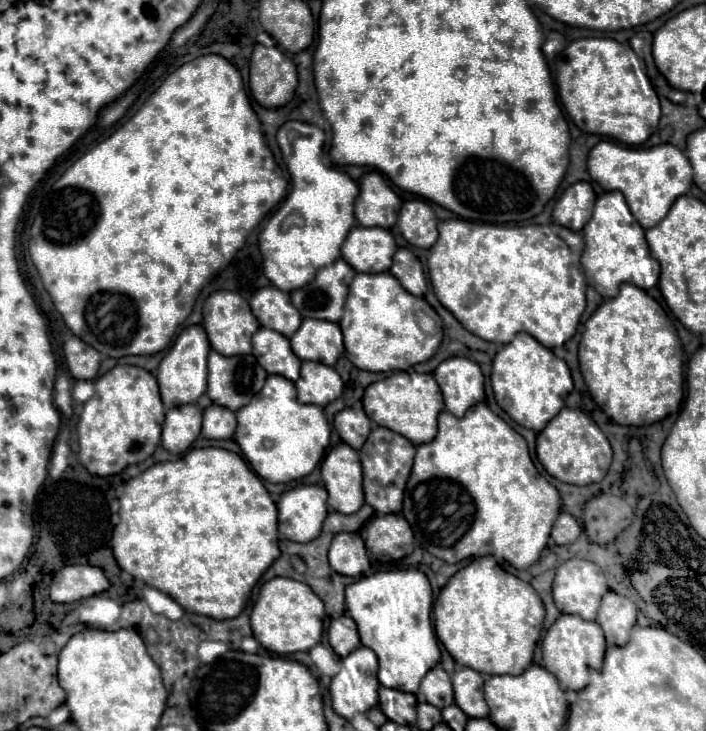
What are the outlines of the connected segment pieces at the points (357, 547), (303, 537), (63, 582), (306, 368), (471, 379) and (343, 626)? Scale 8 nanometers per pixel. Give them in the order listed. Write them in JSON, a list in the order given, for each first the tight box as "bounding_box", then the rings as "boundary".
[{"bounding_box":[329,533,369,577],"boundary":[[[337,533],[329,549],[329,565],[339,575],[357,577],[369,571],[365,543],[359,533]]]},{"bounding_box":[279,485,327,543],"boundary":[[[297,485],[281,493],[279,509],[279,535],[307,543],[313,541],[327,517],[327,491],[319,485]]]},{"bounding_box":[51,565,109,603],"boundary":[[[67,565],[55,573],[51,583],[51,599],[55,603],[75,603],[109,589],[109,581],[99,567]]]},{"bounding_box":[295,361,343,407],"boundary":[[[303,361],[301,377],[295,387],[299,403],[313,403],[325,407],[341,395],[343,381],[333,367],[315,361]]]},{"bounding_box":[433,357,485,417],"boundary":[[[467,357],[445,359],[433,371],[433,375],[441,387],[445,409],[455,417],[463,417],[463,413],[471,405],[481,403],[485,399],[481,367]]]},{"bounding_box":[329,615,361,657],"boundary":[[[341,615],[331,621],[329,643],[339,657],[347,657],[351,651],[355,651],[361,645],[357,625],[349,615]]]}]

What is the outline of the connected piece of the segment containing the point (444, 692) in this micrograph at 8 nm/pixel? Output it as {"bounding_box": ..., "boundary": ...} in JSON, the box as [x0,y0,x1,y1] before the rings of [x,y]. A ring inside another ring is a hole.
{"bounding_box":[421,665,453,709],"boundary":[[[441,665],[433,667],[421,681],[421,693],[425,695],[427,703],[443,709],[447,705],[453,705],[453,689],[451,689],[451,679],[443,671]]]}

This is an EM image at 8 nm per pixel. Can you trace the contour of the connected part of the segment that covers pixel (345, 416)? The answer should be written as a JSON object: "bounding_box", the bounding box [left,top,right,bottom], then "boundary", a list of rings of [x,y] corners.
{"bounding_box":[335,405,371,449],"boundary":[[[357,405],[357,407],[345,407],[343,411],[339,411],[335,415],[335,431],[339,433],[339,437],[351,445],[353,449],[361,449],[365,439],[371,433],[371,419],[365,415],[365,411]]]}

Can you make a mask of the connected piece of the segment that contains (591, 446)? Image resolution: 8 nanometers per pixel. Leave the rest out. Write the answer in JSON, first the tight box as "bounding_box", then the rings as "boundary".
{"bounding_box":[537,407,611,485],"boundary":[[[563,407],[557,417],[553,417],[547,427],[537,435],[537,459],[549,475],[571,485],[597,483],[607,475],[611,465],[611,445],[603,431],[593,419],[589,419],[579,409]]]}

